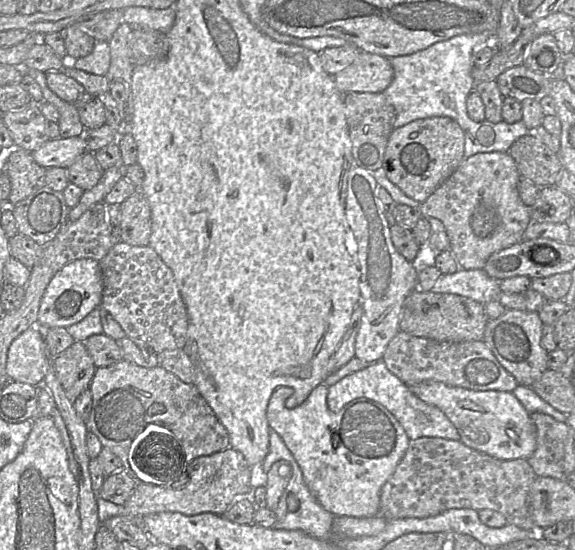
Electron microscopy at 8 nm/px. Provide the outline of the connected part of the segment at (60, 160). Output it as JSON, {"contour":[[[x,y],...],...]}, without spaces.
{"contour":[[[78,136],[49,139],[31,153],[35,162],[44,168],[68,168],[85,152],[85,141]]]}

